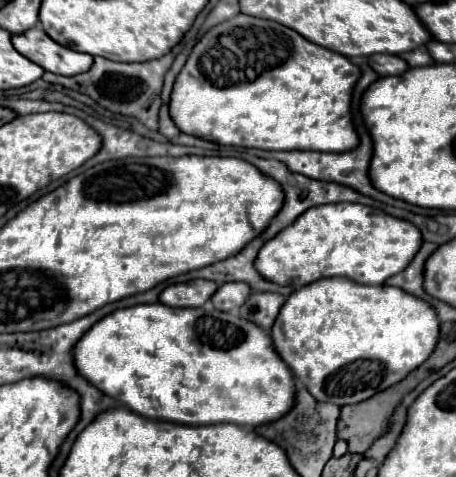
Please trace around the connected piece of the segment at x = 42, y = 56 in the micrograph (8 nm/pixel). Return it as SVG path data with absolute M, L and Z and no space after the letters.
M31 28L23 34L13 36L13 46L17 52L39 64L43 70L61 76L81 74L93 62L89 54L75 52L71 48L57 44L41 28Z

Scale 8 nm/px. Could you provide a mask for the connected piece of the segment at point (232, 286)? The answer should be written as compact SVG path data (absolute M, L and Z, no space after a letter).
M227 282L219 286L211 302L221 312L235 312L239 306L243 306L243 302L247 300L247 294L251 292L253 292L251 286L247 286L245 282Z

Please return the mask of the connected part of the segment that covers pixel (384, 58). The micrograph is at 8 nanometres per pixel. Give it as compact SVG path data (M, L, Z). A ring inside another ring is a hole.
M373 54L369 56L369 66L379 76L397 76L409 68L409 64L401 56L393 56L393 54Z

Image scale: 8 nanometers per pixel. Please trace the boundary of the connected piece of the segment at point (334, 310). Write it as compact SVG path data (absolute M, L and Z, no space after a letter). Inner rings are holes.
M325 278L295 290L287 298L273 324L271 338L279 356L293 370L295 378L299 378L313 394L313 398L345 406L363 402L377 392L387 390L423 364L439 342L439 320L433 306L403 292L401 288L391 288L387 284L363 286L349 278Z

